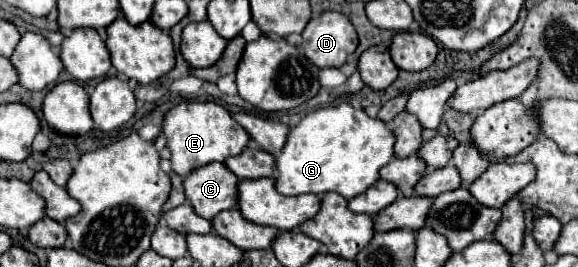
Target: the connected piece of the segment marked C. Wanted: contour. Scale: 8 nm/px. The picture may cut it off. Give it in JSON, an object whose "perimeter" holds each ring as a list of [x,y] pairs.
{"perimeter":[[[211,162],[199,170],[193,170],[193,174],[183,180],[183,186],[193,210],[207,220],[239,204],[239,178],[221,162]]]}

